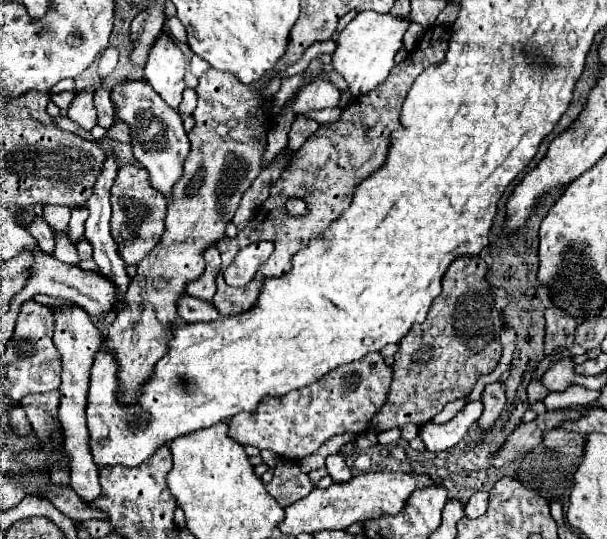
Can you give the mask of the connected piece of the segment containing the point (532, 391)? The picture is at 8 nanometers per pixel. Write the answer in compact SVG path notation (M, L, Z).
M531 381L529 387L527 387L527 401L529 401L529 405L541 401L547 393L549 393L549 391L547 391L539 381Z

